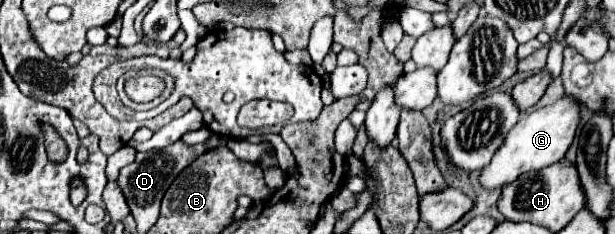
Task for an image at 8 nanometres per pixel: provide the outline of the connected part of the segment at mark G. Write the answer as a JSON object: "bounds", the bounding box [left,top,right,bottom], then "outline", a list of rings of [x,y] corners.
{"bounds":[480,96,580,190],"outline":[[[570,96],[560,98],[552,106],[544,106],[544,108],[538,108],[538,110],[522,116],[518,120],[518,124],[508,132],[502,148],[498,148],[498,152],[494,152],[490,164],[480,170],[482,188],[486,188],[486,190],[502,188],[502,186],[514,182],[524,172],[542,170],[550,164],[560,162],[574,140],[578,120],[580,120],[578,102]]]}

